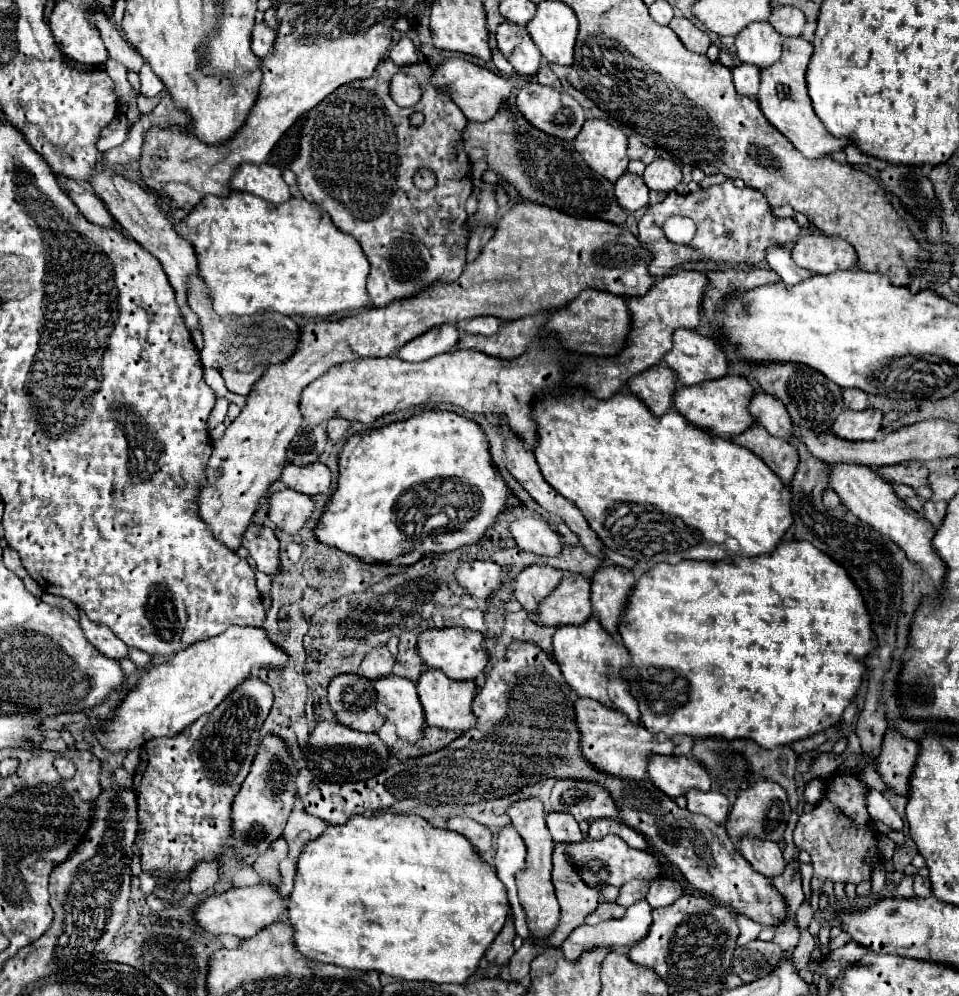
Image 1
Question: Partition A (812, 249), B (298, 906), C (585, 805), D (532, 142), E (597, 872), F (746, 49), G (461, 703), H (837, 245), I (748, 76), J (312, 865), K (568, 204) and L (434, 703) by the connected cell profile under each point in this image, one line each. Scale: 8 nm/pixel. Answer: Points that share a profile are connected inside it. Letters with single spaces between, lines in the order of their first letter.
A H
B J
C
D K
E
F
G L
I

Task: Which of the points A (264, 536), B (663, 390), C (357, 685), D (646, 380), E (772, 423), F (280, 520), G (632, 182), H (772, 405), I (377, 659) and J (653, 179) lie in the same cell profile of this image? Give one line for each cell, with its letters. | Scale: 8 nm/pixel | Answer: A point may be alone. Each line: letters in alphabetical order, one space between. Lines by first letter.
A
B D
C
E H
F
G
I
J

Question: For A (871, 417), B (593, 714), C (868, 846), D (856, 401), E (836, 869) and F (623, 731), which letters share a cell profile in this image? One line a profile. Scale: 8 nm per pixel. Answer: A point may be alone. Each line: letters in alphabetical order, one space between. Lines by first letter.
A
B F
C E
D

